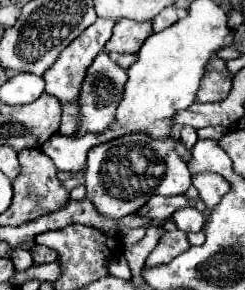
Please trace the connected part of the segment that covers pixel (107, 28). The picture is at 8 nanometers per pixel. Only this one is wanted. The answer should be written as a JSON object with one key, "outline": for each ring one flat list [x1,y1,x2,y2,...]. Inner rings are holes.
{"outline":[[97,18,95,24,91,24,89,28,83,30,81,36,77,36,61,54,59,54,59,60,45,72,43,80,45,80,45,92,55,96,57,100,61,100,61,108,63,108,63,118,61,118,61,126,59,126,59,132,61,134,73,134,75,128,77,128,77,106,75,106,75,100,79,96,79,88,81,88,81,82,83,82,83,76,85,76,85,70,89,68,91,60,105,48,107,40,111,38,111,28,115,26,115,20,103,20,103,18]]}

